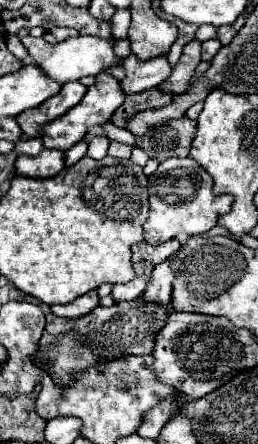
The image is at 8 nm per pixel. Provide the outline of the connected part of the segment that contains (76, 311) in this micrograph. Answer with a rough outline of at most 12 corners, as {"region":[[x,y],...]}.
{"region":[[88,292],[64,306],[52,306],[62,318],[78,318],[98,306],[98,292]]}

